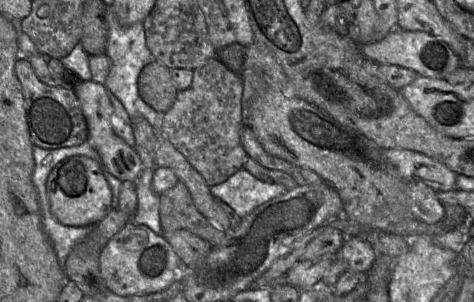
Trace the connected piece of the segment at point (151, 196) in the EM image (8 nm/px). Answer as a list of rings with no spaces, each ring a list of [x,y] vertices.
[[[145,168],[134,183],[138,205],[131,222],[148,226],[154,233],[162,235],[159,216],[159,195],[151,186],[153,168]]]

